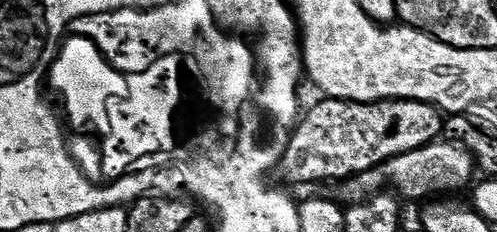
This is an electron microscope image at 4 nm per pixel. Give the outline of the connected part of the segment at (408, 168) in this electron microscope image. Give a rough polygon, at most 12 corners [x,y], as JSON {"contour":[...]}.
{"contour":[[437,140],[339,183],[359,204],[391,189],[401,199],[452,194],[473,181],[474,158]]}

